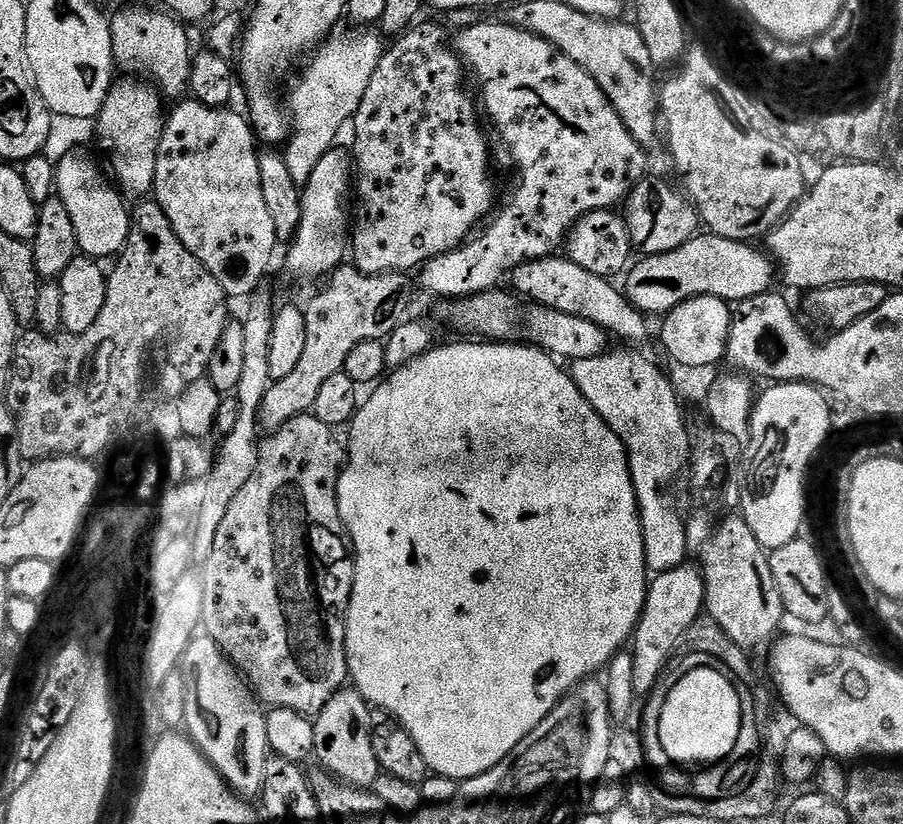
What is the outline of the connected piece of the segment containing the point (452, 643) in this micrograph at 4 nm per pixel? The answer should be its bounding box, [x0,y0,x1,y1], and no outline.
[338,342,650,782]

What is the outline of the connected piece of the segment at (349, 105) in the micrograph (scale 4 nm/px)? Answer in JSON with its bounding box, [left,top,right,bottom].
[283,30,386,185]

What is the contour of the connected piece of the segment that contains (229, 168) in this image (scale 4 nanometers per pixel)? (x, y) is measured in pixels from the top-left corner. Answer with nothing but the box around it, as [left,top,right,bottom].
[152,98,278,298]

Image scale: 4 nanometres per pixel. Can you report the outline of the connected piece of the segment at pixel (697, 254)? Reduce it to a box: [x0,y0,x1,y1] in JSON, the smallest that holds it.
[626,234,778,314]

